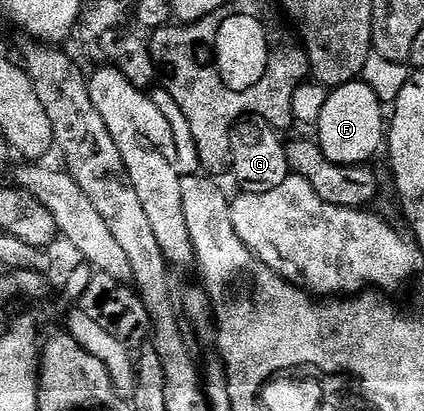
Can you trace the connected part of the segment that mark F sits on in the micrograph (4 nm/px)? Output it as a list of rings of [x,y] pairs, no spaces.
[[[364,82],[340,84],[326,95],[323,114],[315,126],[315,132],[316,143],[321,145],[328,160],[336,164],[365,166],[380,148],[382,151],[386,143],[387,112],[371,86]]]

